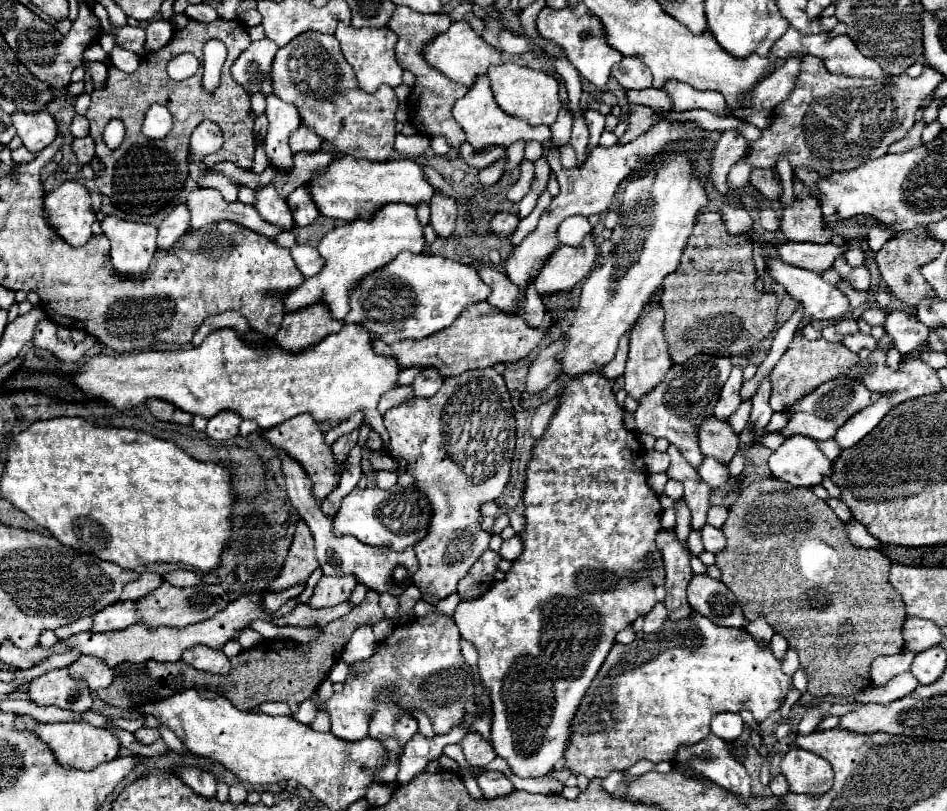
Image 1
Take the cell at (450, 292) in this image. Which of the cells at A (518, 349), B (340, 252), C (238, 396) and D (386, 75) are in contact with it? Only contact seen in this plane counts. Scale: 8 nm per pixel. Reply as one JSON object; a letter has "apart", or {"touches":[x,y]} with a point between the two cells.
{"A":{"touches":[429,334]},"B":{"touches":[372,271]},"C":{"touches":[362,326]},"D":"apart"}

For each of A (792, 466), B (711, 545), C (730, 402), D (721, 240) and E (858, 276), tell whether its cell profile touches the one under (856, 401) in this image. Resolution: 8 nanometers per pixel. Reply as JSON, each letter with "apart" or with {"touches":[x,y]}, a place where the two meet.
{"A":{"touches":[804,436]},"B":"apart","C":"apart","D":"apart","E":"apart"}

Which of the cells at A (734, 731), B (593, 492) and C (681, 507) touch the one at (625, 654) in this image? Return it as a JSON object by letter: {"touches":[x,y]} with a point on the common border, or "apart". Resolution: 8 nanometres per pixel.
{"A":{"touches":[719,714]},"B":{"touches":[584,697]},"C":{"touches":[677,538]}}

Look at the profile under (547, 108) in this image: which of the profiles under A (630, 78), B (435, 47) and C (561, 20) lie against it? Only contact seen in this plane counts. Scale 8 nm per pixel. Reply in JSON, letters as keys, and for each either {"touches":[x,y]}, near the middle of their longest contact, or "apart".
{"A":"apart","B":{"touches":[493,65]},"C":"apart"}

